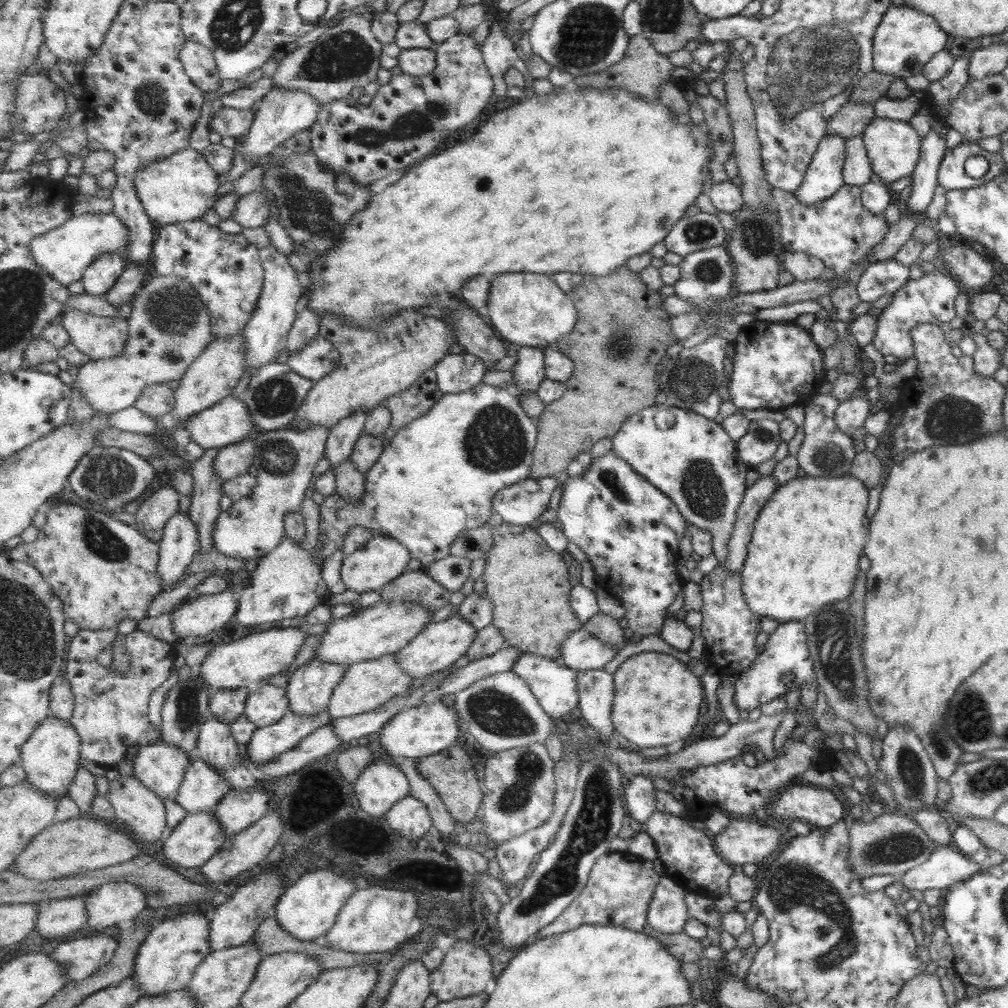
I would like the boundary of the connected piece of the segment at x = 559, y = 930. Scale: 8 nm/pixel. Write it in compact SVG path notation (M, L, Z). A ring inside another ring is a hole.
M629 850L603 854L595 864L584 894L550 926L540 931L536 939L564 934L585 925L628 927L642 932L649 925L650 906L664 876L654 868L654 861L644 860Z

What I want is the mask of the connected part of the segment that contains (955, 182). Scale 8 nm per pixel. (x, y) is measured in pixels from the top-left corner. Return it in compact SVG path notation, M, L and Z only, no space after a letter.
M963 140L954 148L947 148L937 172L939 185L946 190L968 189L988 182L988 180L998 176L1004 170L1002 164L995 164L993 161L990 161L988 176L976 179L966 175L964 161L970 156L976 156L979 152L976 141Z

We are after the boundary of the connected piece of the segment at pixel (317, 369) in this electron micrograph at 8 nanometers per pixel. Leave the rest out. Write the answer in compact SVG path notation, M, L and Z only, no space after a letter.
M320 335L304 348L292 353L288 363L298 374L315 382L333 373L342 362L341 351L330 339Z

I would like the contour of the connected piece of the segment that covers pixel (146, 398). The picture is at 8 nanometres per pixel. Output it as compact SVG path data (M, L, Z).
M153 384L138 400L137 408L155 419L162 419L176 409L176 390L168 384Z

